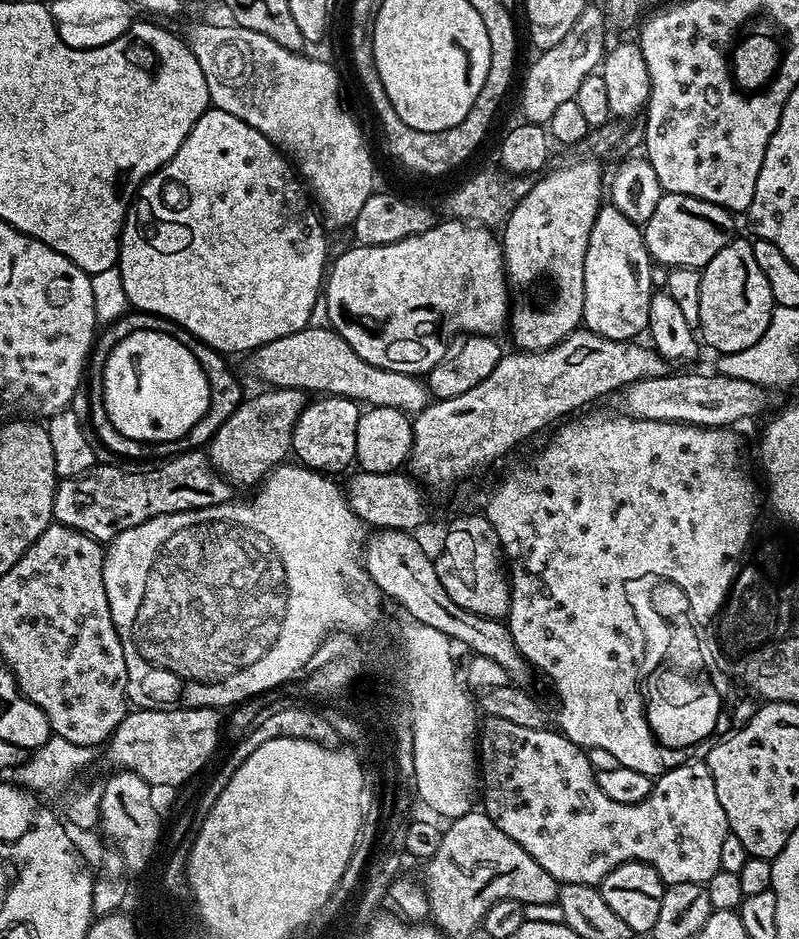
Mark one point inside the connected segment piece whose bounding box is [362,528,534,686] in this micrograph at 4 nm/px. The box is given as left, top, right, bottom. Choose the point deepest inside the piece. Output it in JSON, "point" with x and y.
{"point":[397,562]}

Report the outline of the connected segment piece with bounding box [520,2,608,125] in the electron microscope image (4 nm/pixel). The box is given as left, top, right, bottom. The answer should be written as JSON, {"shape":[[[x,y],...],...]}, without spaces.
{"shape":[[[585,3],[582,13],[558,45],[543,49],[528,68],[522,84],[520,108],[527,123],[545,125],[550,115],[564,102],[575,99],[582,79],[593,75],[603,63],[608,27],[604,9],[599,4]]]}

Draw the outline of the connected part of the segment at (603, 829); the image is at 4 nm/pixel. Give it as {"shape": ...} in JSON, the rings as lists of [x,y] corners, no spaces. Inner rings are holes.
{"shape":[[[490,716],[478,728],[478,768],[482,773],[483,811],[487,812],[488,817],[494,822],[494,826],[498,826],[498,830],[502,830],[502,834],[506,834],[506,838],[514,838],[514,842],[518,842],[518,846],[522,846],[522,850],[526,850],[526,854],[530,854],[530,858],[534,858],[534,862],[538,862],[538,866],[542,866],[542,870],[546,870],[546,874],[553,876],[560,884],[599,885],[600,881],[606,878],[606,874],[610,874],[610,870],[614,870],[620,864],[625,864],[631,860],[649,864],[651,868],[658,870],[658,874],[663,878],[665,885],[681,884],[682,882],[707,885],[708,880],[714,878],[714,874],[720,871],[718,858],[722,851],[722,842],[730,833],[726,814],[718,802],[718,794],[714,790],[714,778],[710,774],[707,763],[683,764],[674,770],[655,777],[652,792],[642,802],[637,804],[613,802],[612,799],[606,798],[606,794],[602,794],[602,786],[598,786],[596,772],[588,760],[587,751],[567,740],[563,732],[553,730],[551,727],[542,730],[529,730],[527,726],[518,726],[514,722],[506,722],[506,718]]]}

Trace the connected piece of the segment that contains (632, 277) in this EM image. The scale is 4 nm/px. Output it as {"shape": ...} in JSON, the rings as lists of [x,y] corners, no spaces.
{"shape":[[[601,206],[594,218],[594,230],[590,230],[590,242],[586,246],[584,263],[584,319],[587,331],[611,340],[635,341],[636,336],[645,331],[650,318],[650,298],[654,291],[652,285],[654,261],[644,245],[641,225],[626,218],[626,215],[613,206]]]}

